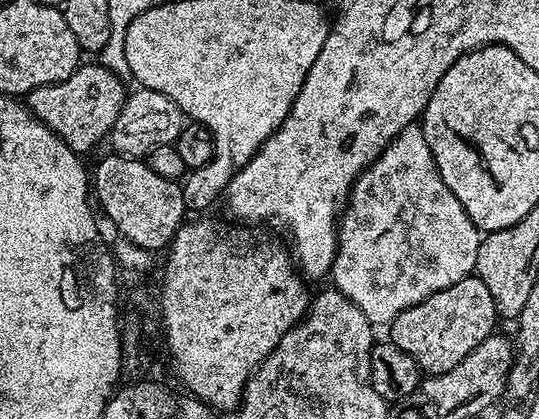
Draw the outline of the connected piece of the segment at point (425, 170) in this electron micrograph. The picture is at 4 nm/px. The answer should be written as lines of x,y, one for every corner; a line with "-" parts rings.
413,123
407,125
397,135
396,140
390,142
377,155
376,160
367,169
360,172
360,178
352,185
347,202
338,218
336,258
332,263
331,284
342,295
346,295
346,299
350,299
350,303
354,303
354,307
358,307
358,311
362,311
362,315
366,315
366,319
373,327
380,327
380,325
388,327
391,326
393,319
402,311
422,303
422,299
426,299
438,291
446,291
446,287
454,287
454,283
458,283
462,279
473,276
481,240
482,234
480,230
470,219
470,215
466,215
466,211
462,207
462,203
454,195
454,191
450,191
450,187
446,187
446,183
442,183
442,175
438,175
438,167
434,163
434,155
430,151
430,143
426,143
426,135
423,128
419,124

